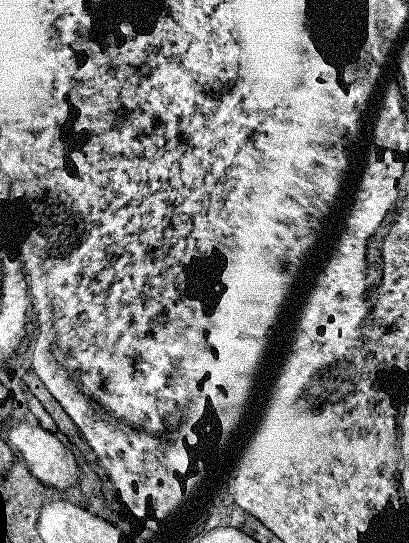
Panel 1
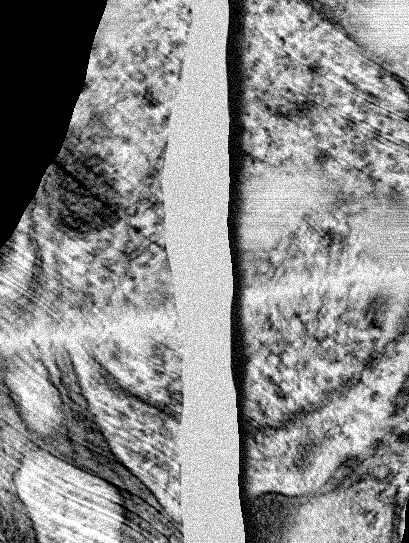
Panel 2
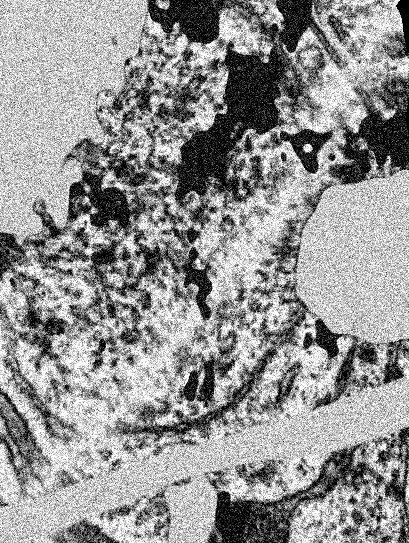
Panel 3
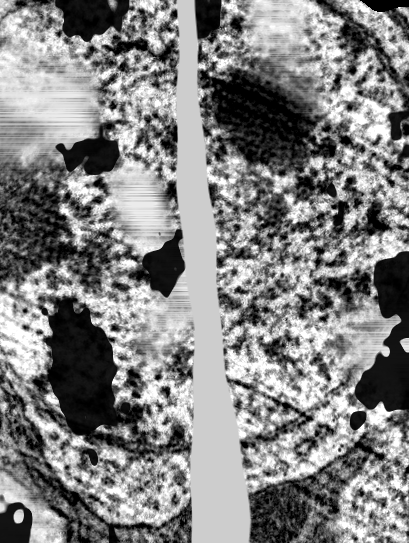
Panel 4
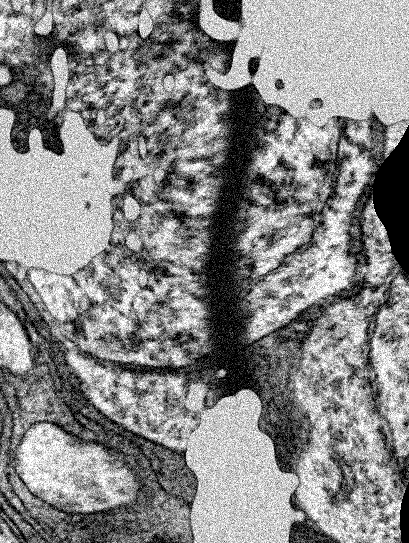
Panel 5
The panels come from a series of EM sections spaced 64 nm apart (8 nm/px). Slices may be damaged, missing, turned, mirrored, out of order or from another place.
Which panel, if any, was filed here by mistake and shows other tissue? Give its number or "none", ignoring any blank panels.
none

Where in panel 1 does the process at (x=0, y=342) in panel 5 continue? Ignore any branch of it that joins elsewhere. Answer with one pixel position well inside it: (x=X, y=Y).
(x=51, y=462)

